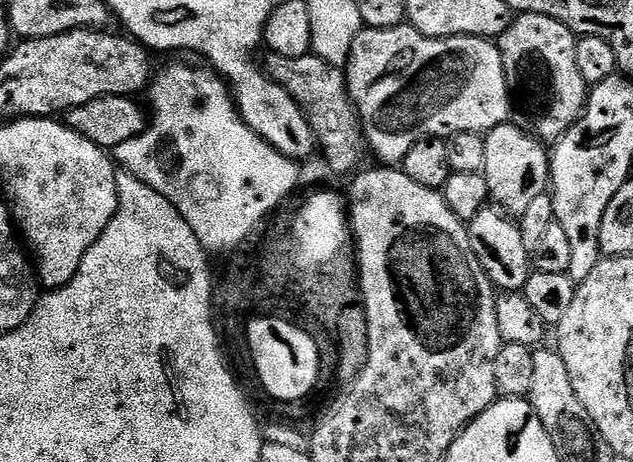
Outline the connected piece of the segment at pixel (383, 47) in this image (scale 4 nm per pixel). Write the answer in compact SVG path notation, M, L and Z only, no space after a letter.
M405 22L395 28L363 27L361 34L356 38L356 42L352 42L350 61L344 66L344 71L346 73L346 85L350 91L350 100L358 111L358 121L362 123L362 133L366 135L369 151L373 155L375 152L382 159L379 161L386 166L401 165L404 154L408 154L408 150L412 150L412 146L416 146L416 142L420 142L429 136L445 138L455 136L461 132L481 132L485 134L491 132L496 126L507 123L512 116L512 97L510 87L506 81L506 75L504 74L504 62L497 43L492 40L472 38L471 36L453 36L443 40L433 40L424 34L420 34L420 30L416 30L411 24Z

